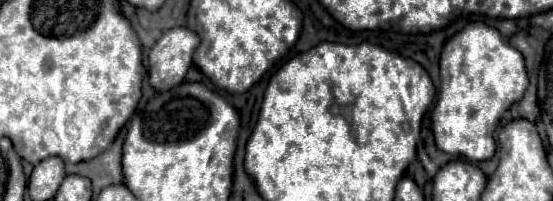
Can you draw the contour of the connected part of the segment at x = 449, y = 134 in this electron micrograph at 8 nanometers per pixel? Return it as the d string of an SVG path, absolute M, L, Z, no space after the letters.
M475 21L447 40L441 53L441 91L431 113L435 143L449 155L485 161L495 155L495 127L529 85L525 59L497 29Z

